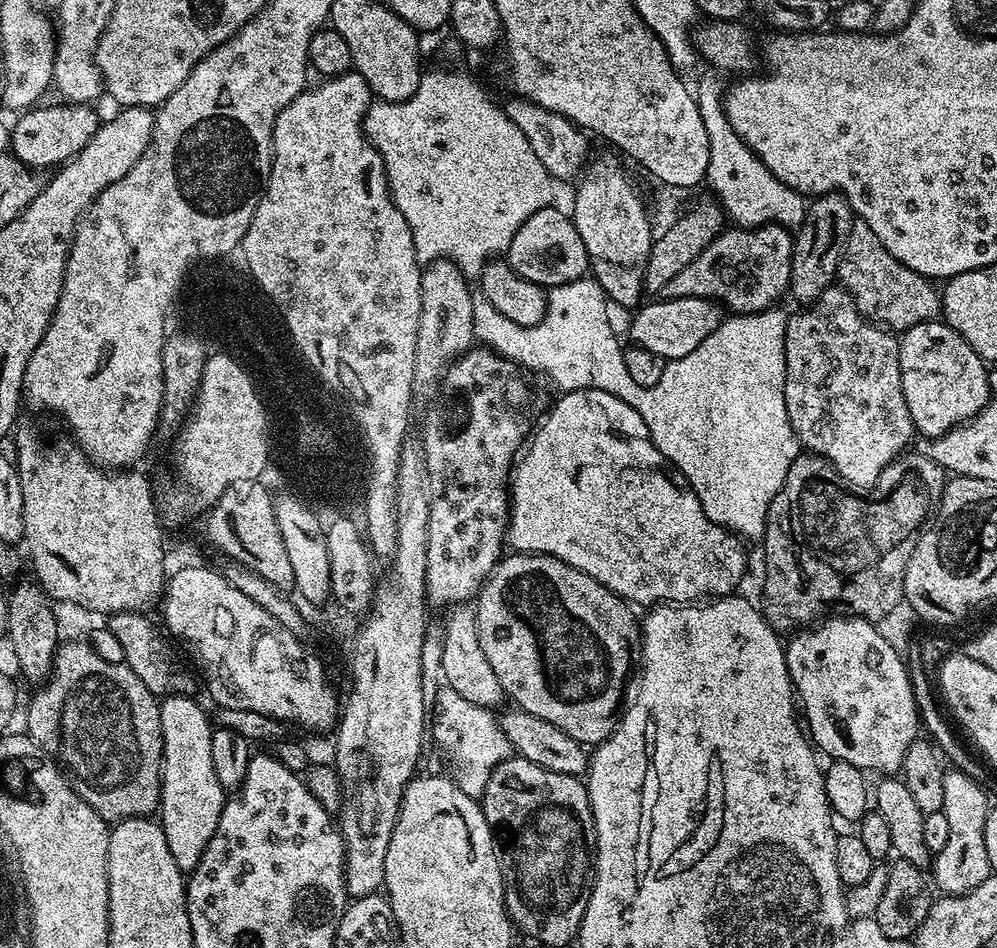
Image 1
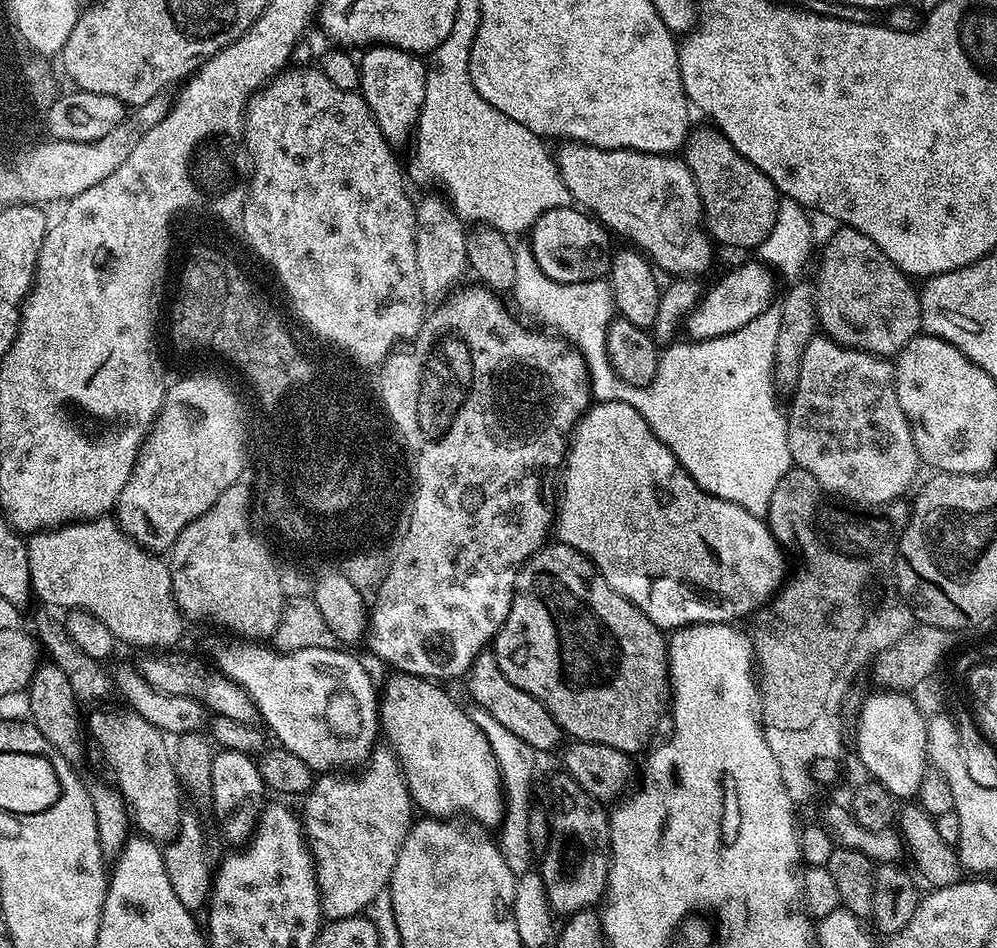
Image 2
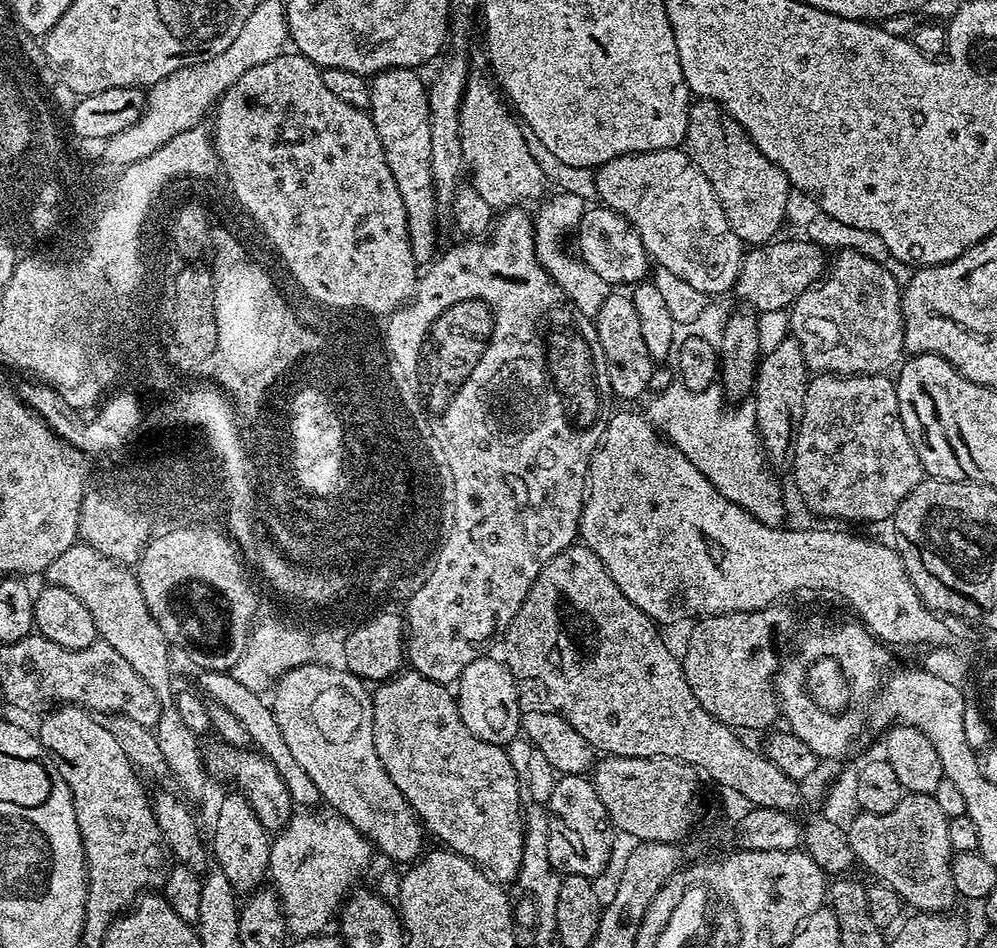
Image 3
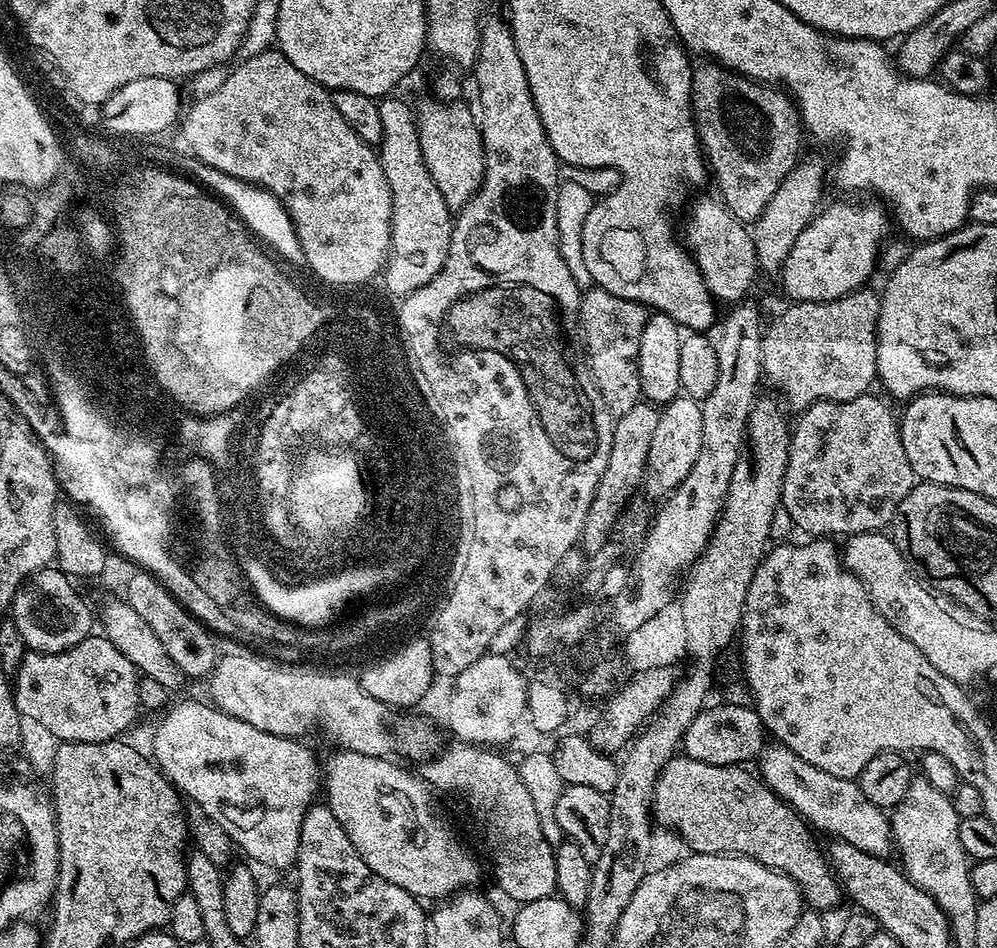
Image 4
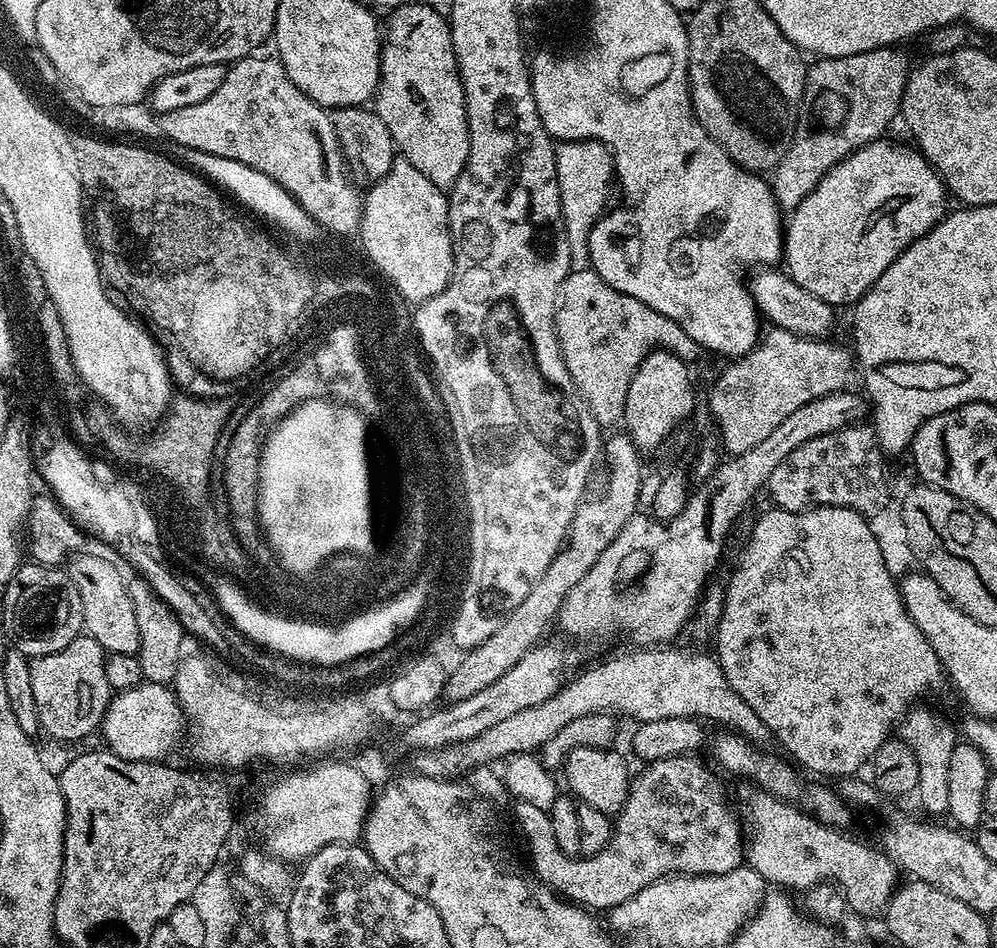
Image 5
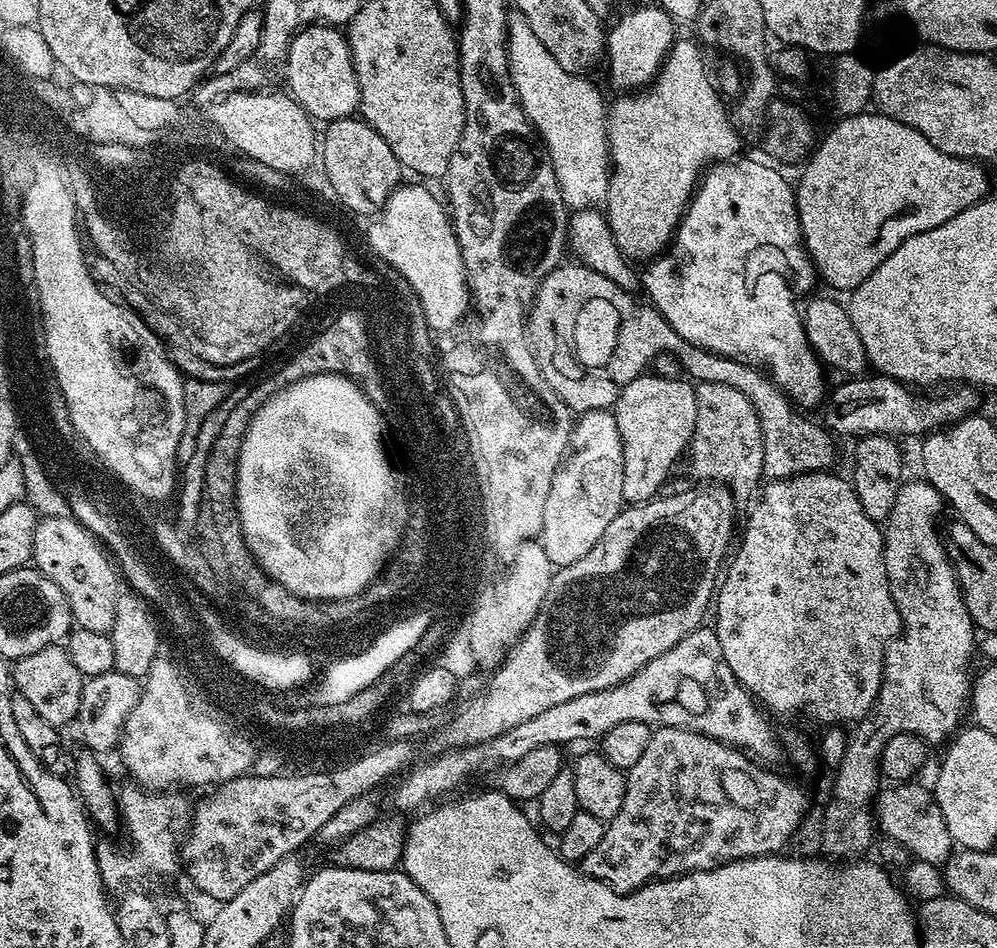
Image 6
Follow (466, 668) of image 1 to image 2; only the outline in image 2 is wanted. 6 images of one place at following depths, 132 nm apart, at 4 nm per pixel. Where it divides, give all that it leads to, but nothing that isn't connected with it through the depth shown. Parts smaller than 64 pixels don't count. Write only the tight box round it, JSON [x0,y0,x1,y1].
[467,654,562,753]

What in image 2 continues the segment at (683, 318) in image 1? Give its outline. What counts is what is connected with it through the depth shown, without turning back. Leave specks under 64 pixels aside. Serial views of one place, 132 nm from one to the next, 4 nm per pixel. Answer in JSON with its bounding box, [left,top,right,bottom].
[686,258,773,341]

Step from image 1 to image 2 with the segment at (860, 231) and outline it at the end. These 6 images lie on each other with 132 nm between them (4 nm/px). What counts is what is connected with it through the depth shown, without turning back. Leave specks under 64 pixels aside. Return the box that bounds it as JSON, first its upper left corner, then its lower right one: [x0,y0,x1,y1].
[814,226,921,357]

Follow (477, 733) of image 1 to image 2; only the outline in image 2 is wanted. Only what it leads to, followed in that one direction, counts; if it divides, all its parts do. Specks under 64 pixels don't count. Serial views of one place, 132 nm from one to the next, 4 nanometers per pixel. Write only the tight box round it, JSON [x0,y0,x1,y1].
[473,709,536,877]

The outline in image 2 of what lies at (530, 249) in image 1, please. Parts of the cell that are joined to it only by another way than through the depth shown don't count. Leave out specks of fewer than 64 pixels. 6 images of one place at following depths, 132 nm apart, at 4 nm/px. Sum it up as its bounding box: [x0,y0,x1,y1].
[531,206,614,284]

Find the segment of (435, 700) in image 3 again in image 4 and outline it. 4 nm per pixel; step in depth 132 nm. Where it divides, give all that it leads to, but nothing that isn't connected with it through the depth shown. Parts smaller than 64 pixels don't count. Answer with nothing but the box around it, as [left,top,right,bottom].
[423,742,557,905]

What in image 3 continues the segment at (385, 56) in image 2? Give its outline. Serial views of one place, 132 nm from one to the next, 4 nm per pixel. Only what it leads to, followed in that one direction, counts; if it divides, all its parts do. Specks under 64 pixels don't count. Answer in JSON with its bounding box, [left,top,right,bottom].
[367,68,437,266]

